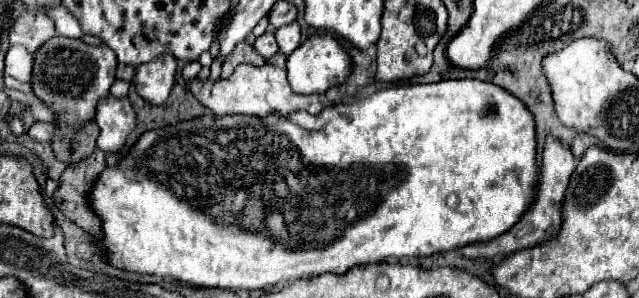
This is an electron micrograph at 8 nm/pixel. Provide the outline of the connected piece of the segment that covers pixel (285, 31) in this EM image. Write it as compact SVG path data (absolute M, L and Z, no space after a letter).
M294 21L292 25L284 25L276 29L276 41L280 47L280 53L290 55L298 45L300 45L300 25Z

